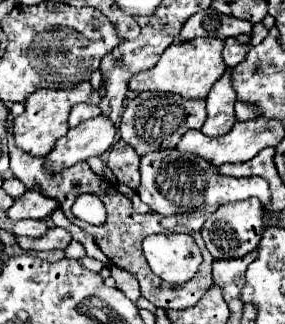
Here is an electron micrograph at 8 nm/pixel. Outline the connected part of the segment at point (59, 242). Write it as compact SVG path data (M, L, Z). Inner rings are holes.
M57 226L47 228L47 232L41 238L27 238L27 236L17 238L17 244L27 252L31 252L31 250L53 250L53 248L65 250L69 242L71 242L71 234L63 228L57 228Z

